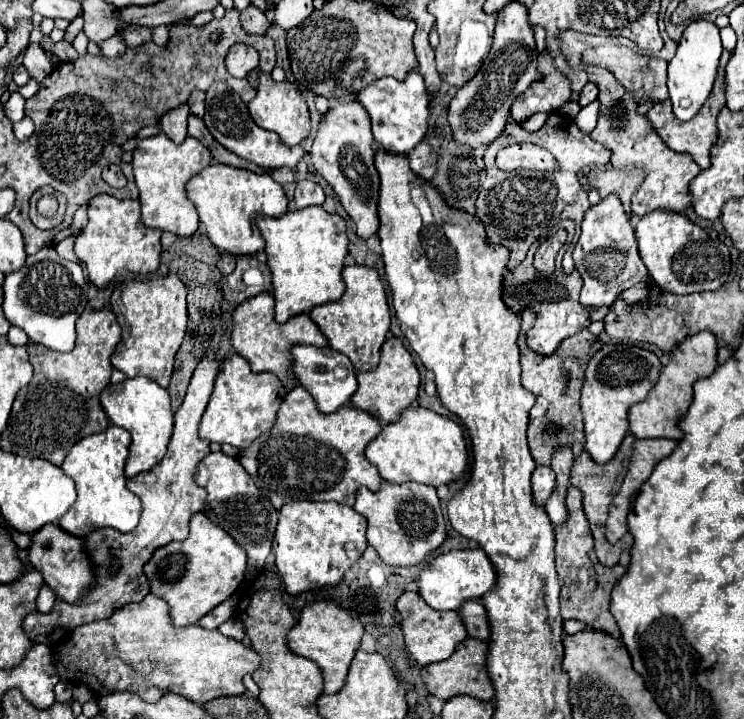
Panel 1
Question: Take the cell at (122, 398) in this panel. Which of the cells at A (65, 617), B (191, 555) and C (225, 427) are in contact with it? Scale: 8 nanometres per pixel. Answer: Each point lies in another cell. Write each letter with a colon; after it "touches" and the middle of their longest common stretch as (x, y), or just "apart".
A: touches (165, 452)
B: apart
C: apart

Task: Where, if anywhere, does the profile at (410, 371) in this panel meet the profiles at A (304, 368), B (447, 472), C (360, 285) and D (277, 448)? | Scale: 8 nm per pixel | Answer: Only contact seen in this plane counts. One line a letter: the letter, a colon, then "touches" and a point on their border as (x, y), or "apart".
A: touches (356, 389)
B: touches (399, 417)
C: touches (379, 358)
D: touches (368, 412)

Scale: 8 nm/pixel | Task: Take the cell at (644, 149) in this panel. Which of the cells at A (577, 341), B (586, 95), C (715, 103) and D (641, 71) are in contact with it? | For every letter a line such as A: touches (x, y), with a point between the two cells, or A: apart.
A: apart
B: touches (596, 86)
C: touches (669, 146)
D: touches (593, 63)

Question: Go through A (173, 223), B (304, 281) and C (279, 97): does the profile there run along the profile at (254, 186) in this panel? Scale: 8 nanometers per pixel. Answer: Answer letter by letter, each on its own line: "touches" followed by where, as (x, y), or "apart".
A: touches (187, 194)
B: touches (268, 216)
C: apart

